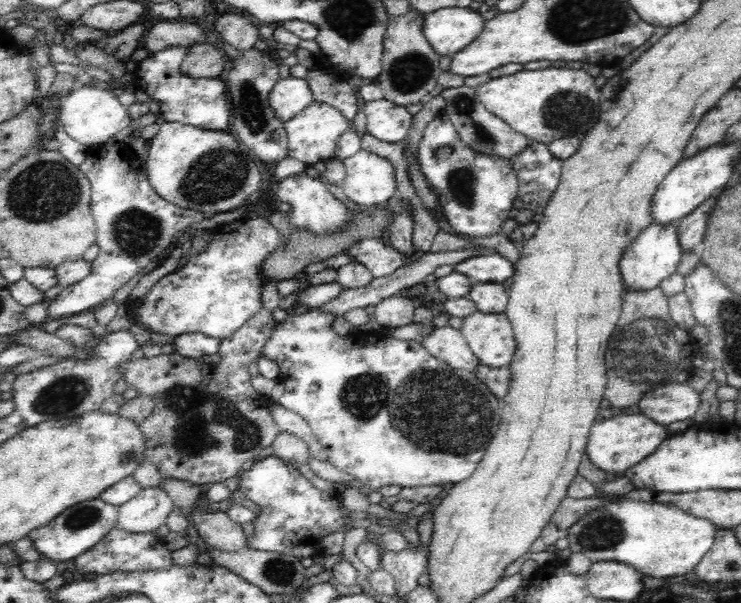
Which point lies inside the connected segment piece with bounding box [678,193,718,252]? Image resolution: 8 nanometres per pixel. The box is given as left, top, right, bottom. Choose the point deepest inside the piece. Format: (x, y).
(691, 228)

